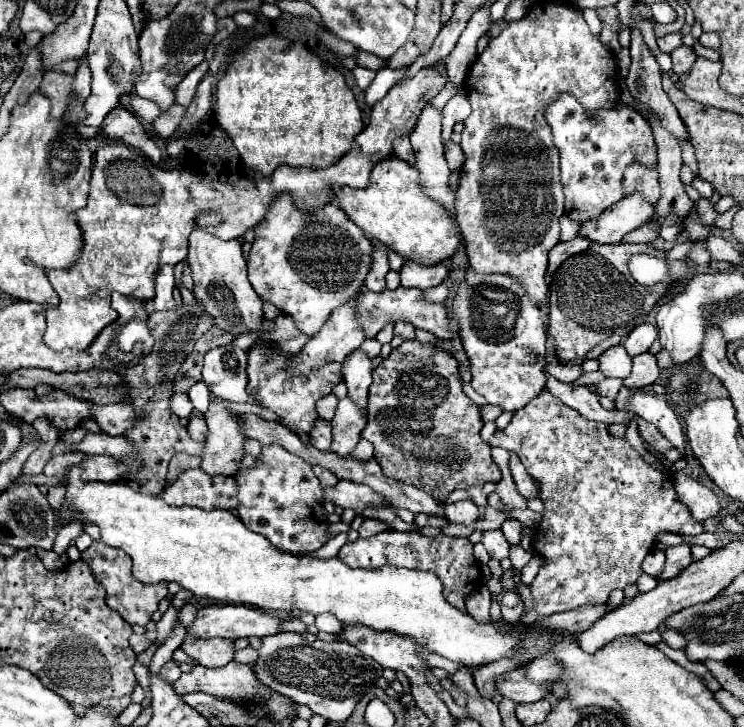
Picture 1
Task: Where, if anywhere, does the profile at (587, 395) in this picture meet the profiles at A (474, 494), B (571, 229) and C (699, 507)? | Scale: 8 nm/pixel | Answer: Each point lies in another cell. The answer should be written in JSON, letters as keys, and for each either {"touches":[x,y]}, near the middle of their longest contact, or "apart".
{"A":"apart","B":"apart","C":"apart"}

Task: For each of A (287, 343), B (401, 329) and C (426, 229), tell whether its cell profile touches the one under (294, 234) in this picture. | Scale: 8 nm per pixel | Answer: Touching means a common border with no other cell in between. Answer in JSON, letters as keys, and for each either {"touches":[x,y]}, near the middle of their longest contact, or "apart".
{"A":{"touches":[296,324]},"B":"apart","C":{"touches":[354,223]}}

